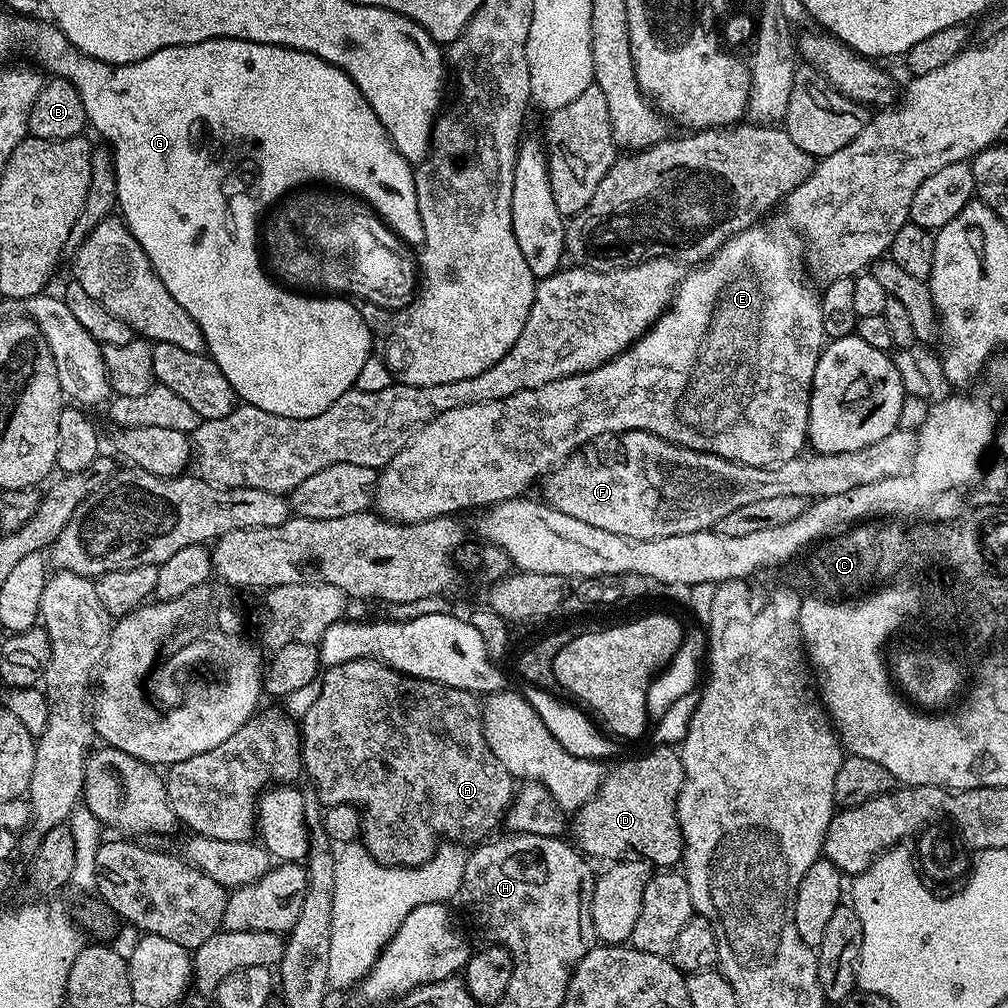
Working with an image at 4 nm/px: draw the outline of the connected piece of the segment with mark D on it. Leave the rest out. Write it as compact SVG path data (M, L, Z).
M675 747L672 748L656 748L653 752L648 752L645 756L636 756L633 760L624 760L617 766L613 772L609 771L605 775L604 781L600 783L600 788L593 794L587 802L580 808L576 809L570 820L570 836L574 841L575 847L583 852L585 857L593 858L597 856L603 862L616 862L621 858L627 857L629 853L635 854L639 859L647 862L649 865L655 866L660 870L668 870L673 866L679 865L684 859L684 839L682 838L682 830L678 826L678 814L676 813L676 803L678 802L678 794L682 790L682 782L684 781L684 771L682 770L682 762L680 761L680 753Z

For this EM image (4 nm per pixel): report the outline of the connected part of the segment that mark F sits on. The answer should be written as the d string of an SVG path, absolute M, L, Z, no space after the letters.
M642 430L621 432L618 440L620 457L609 464L591 464L583 460L583 455L576 454L553 468L543 481L542 500L562 514L570 514L570 518L598 526L598 530L610 530L610 534L622 534L626 538L639 540L706 532L715 529L720 520L733 510L738 510L738 506L750 506L750 502L762 502L765 498L819 498L830 494L846 494L846 490L855 490L857 486L870 486L870 482L882 482L882 478L901 475L909 467L914 451L913 433L897 430L886 434L882 442L874 442L874 446L866 446L862 450L846 450L842 454L801 454L774 468L755 468L709 452L690 450Z

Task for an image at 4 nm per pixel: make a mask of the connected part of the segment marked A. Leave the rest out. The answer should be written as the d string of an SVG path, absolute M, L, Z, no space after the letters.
M354 658L350 662L331 665L323 673L319 688L320 693L313 698L312 705L304 712L304 721L301 719L298 724L302 768L306 776L312 779L309 780L311 787L318 790L321 805L354 804L359 808L362 817L362 843L377 864L388 864L391 868L416 868L425 864L442 842L480 842L491 837L495 833L492 831L505 823L505 816L514 797L514 777L508 773L506 766L502 766L502 762L498 762L498 758L494 758L494 750L490 750L486 742L482 704L477 693L406 676L374 658Z

